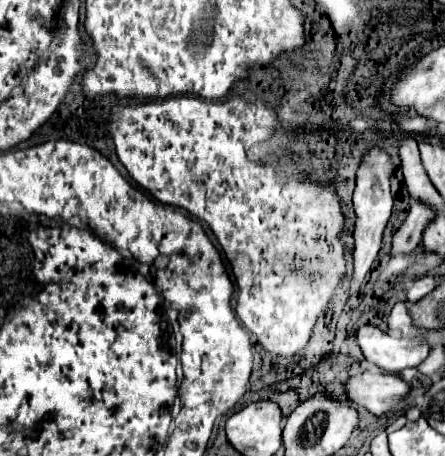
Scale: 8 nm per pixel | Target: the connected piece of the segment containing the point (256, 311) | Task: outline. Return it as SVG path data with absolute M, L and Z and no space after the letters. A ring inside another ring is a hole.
M235 94L225 102L171 96L163 102L111 104L105 110L109 114L105 126L129 176L159 202L187 210L213 230L235 274L235 312L243 326L257 336L265 352L275 356L301 352L311 338L317 318L333 298L337 284L341 284L347 274L345 244L341 240L345 214L341 212L335 190L337 170L331 160L311 152L297 128L285 126L279 120L277 106L267 104L263 98L253 102L245 94ZM290 154L301 163L297 176L289 176L291 184L276 170L279 162L289 159Z

